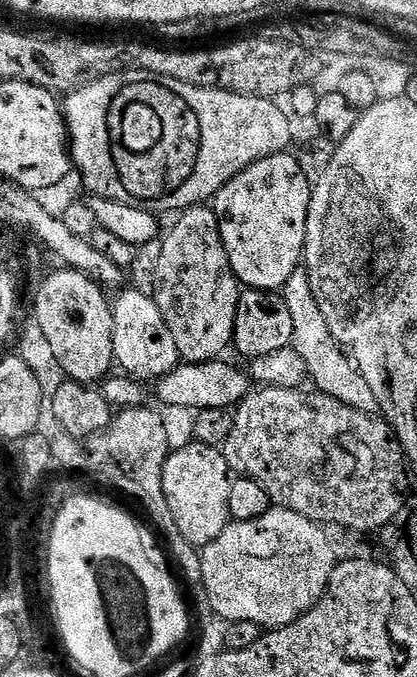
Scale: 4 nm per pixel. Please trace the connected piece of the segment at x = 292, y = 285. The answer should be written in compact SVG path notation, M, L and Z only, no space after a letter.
M301 266L290 274L284 284L282 295L290 310L290 318L294 318L294 334L291 347L300 356L303 371L312 375L317 389L325 392L330 398L338 398L346 406L364 412L367 416L376 416L380 411L378 398L374 398L374 390L370 390L370 382L360 373L360 369L352 363L347 352L330 334L330 326L326 326L326 318L322 318L322 310L318 306L318 298L314 298L314 290L310 286L307 267Z

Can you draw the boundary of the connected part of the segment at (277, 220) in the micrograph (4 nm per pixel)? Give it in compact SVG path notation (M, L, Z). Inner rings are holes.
M287 151L267 156L242 170L214 197L214 213L224 214L220 230L226 232L226 242L252 242L252 238L278 238L290 252L304 250L308 233L308 215L312 201L313 181L305 182L299 168L293 164L294 155ZM280 188L288 188L288 196L282 196ZM244 238L244 240L242 240Z

